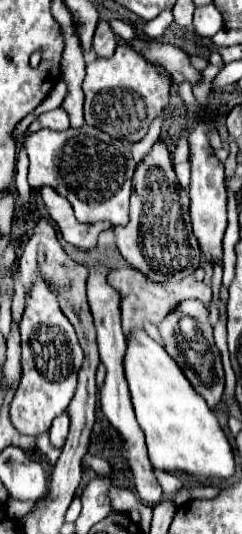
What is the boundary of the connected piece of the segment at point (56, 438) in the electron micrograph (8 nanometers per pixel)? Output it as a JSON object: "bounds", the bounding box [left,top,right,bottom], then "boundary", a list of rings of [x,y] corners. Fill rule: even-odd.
{"bounds":[49,412,71,448],"boundary":[[[63,412],[59,414],[53,424],[51,424],[51,430],[49,430],[49,436],[51,436],[51,444],[55,448],[61,448],[69,436],[69,426],[71,426],[71,420],[69,420],[69,414]]]}

